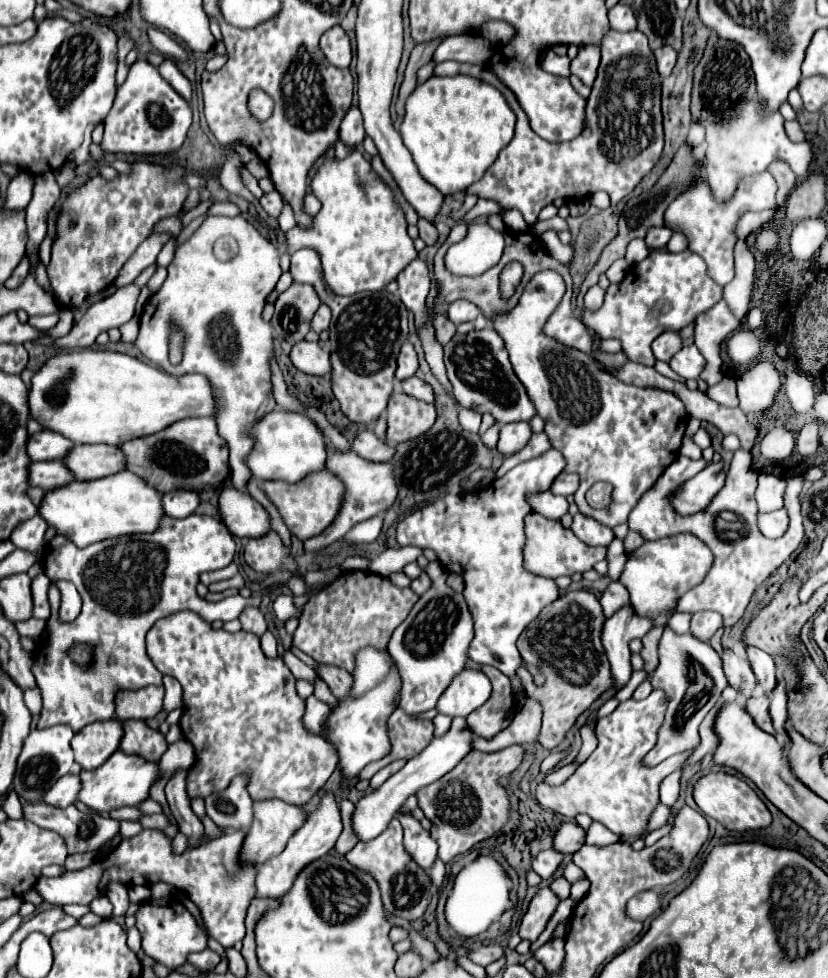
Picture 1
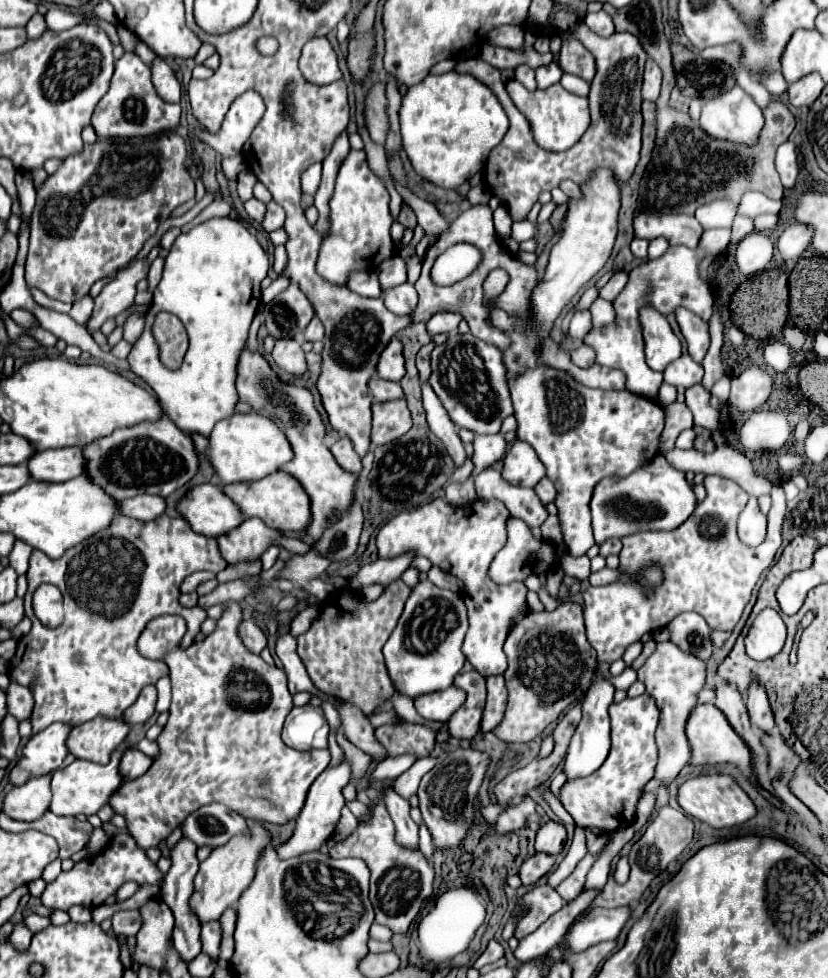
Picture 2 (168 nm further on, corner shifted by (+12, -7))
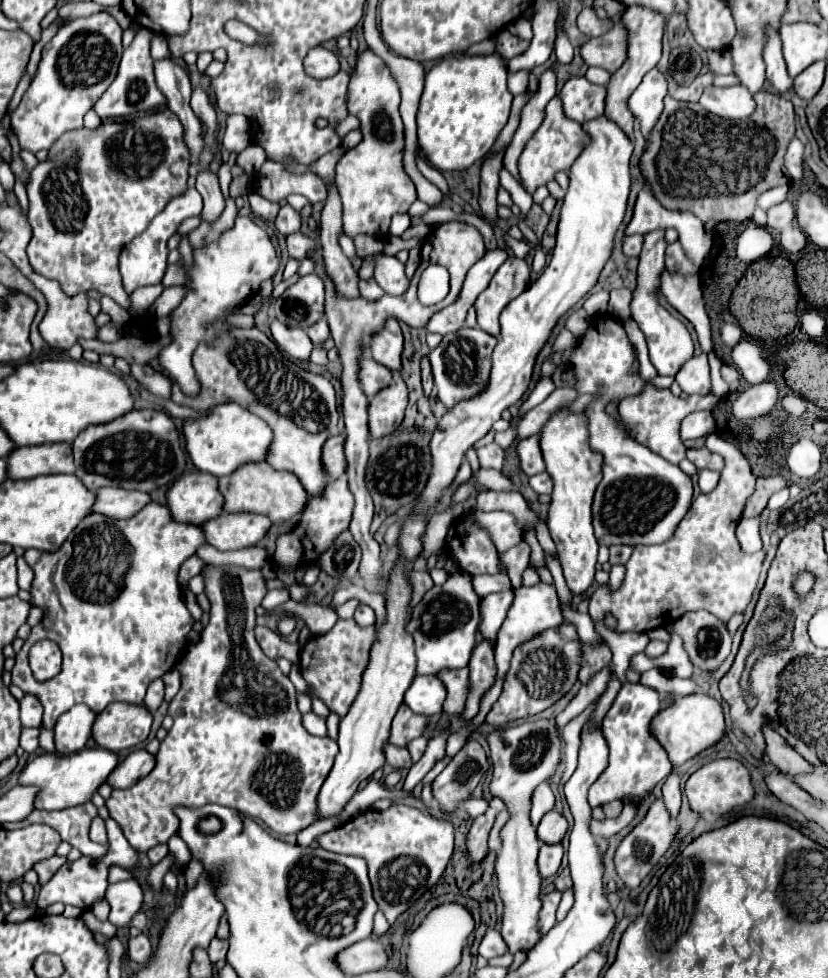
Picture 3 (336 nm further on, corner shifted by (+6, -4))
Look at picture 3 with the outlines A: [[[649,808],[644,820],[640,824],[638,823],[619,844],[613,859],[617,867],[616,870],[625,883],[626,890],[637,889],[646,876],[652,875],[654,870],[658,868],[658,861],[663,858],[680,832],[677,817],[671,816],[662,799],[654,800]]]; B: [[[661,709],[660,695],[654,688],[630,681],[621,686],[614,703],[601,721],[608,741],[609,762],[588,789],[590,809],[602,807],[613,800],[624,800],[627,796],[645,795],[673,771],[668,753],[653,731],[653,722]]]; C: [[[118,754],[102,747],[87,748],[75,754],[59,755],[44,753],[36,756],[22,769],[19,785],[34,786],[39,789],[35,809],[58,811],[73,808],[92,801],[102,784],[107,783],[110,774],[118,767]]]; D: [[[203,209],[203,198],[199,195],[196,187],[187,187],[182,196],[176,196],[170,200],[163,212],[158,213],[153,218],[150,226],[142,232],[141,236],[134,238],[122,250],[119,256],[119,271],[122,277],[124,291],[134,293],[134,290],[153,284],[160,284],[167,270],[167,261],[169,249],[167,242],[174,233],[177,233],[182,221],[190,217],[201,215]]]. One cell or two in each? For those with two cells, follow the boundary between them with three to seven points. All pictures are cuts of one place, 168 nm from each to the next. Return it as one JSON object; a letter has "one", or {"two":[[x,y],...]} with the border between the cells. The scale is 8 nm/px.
{"A":"one","B":"one","C":"one","D":"one"}

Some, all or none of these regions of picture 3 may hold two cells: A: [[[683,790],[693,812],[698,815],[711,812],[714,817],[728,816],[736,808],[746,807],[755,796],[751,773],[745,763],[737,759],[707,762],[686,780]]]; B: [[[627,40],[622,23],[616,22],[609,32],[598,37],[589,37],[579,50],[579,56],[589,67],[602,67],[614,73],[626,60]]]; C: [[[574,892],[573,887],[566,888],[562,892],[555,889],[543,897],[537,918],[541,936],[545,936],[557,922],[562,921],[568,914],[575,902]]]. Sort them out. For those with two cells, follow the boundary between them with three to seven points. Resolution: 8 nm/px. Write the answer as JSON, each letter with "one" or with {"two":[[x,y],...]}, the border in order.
{"A":"one","B":"one","C":{"two":[[562,892],[555,911],[555,919],[557,921]]}}

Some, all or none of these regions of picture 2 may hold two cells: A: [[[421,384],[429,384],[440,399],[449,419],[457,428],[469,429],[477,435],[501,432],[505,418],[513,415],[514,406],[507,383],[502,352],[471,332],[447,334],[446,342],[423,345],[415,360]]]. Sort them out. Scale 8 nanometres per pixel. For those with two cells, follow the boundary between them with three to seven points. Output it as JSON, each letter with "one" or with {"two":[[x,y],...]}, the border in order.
{"A":{"two":[[435,345],[429,355],[430,373],[426,381],[427,383]]}}

